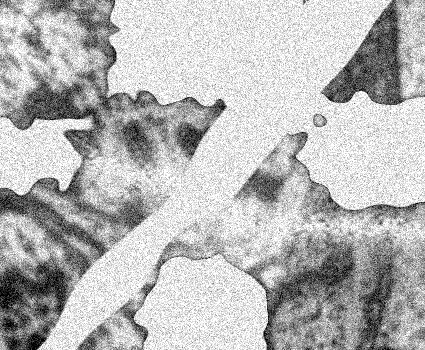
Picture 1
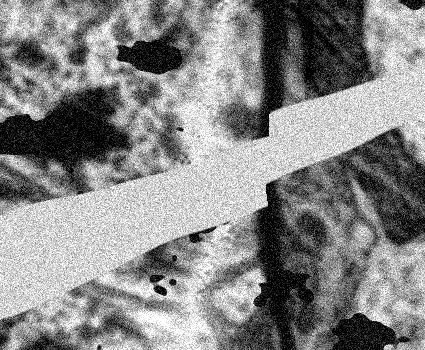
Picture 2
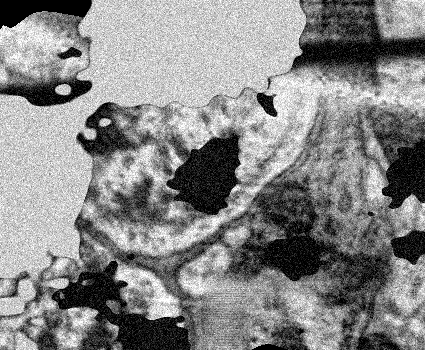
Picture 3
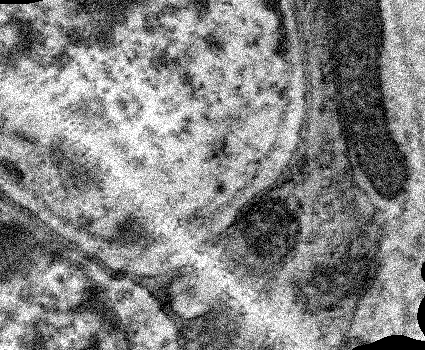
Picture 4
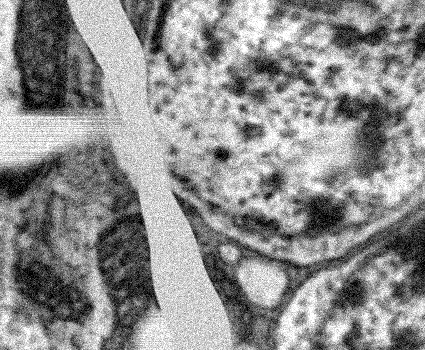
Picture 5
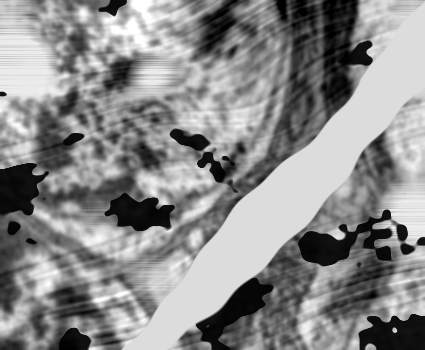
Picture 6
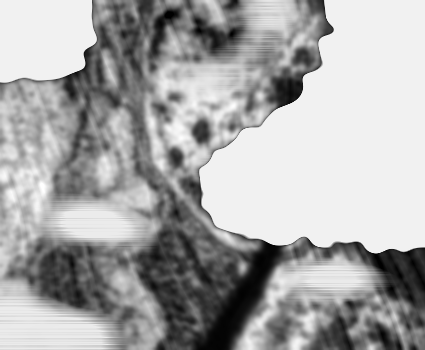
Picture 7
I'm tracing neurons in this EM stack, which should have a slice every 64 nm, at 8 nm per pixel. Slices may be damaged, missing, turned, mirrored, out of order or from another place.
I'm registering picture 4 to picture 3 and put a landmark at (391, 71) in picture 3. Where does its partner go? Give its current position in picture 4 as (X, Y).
(402, 105)

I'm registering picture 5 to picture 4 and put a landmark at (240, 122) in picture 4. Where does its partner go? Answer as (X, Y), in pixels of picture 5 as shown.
(189, 125)

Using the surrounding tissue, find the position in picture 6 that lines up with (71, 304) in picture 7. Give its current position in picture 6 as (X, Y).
(353, 304)

